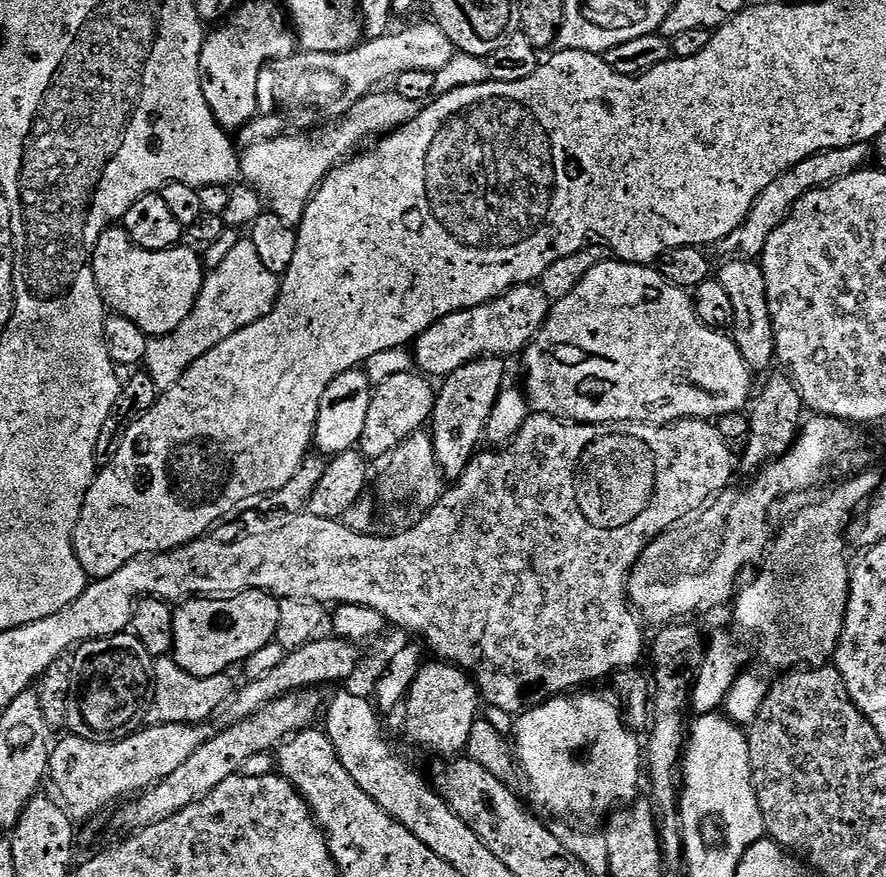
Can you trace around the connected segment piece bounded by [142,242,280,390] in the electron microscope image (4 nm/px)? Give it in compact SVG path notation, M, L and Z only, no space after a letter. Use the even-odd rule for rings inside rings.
M251 242L236 244L234 250L230 250L230 254L222 258L220 265L205 275L200 296L186 322L182 322L182 326L165 336L149 339L142 361L148 377L156 383L157 389L171 388L181 380L194 361L218 346L218 342L270 314L278 293L280 280L273 272L266 270L266 266L262 266L258 250L254 250Z

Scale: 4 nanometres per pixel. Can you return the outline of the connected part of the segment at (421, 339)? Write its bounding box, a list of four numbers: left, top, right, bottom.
[414,283,549,378]

